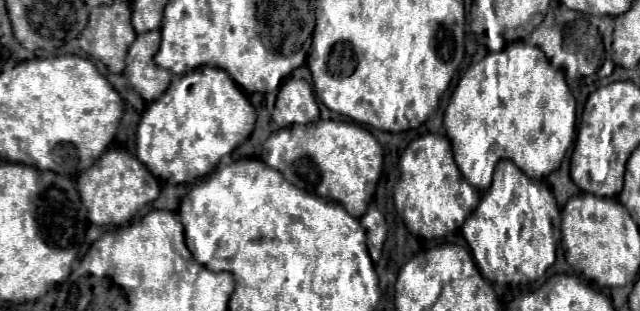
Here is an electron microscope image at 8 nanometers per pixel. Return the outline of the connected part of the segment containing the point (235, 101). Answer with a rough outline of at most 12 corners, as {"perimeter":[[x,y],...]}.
{"perimeter":[[224,69],[174,77],[136,155],[162,181],[208,175],[254,129]]}

